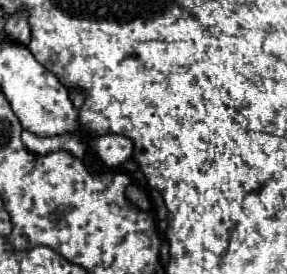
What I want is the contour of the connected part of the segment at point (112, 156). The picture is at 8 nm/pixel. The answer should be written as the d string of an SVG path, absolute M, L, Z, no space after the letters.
M104 134L100 138L90 138L88 142L94 148L94 152L102 158L102 162L110 168L118 168L120 164L130 160L134 152L132 140L118 134Z

